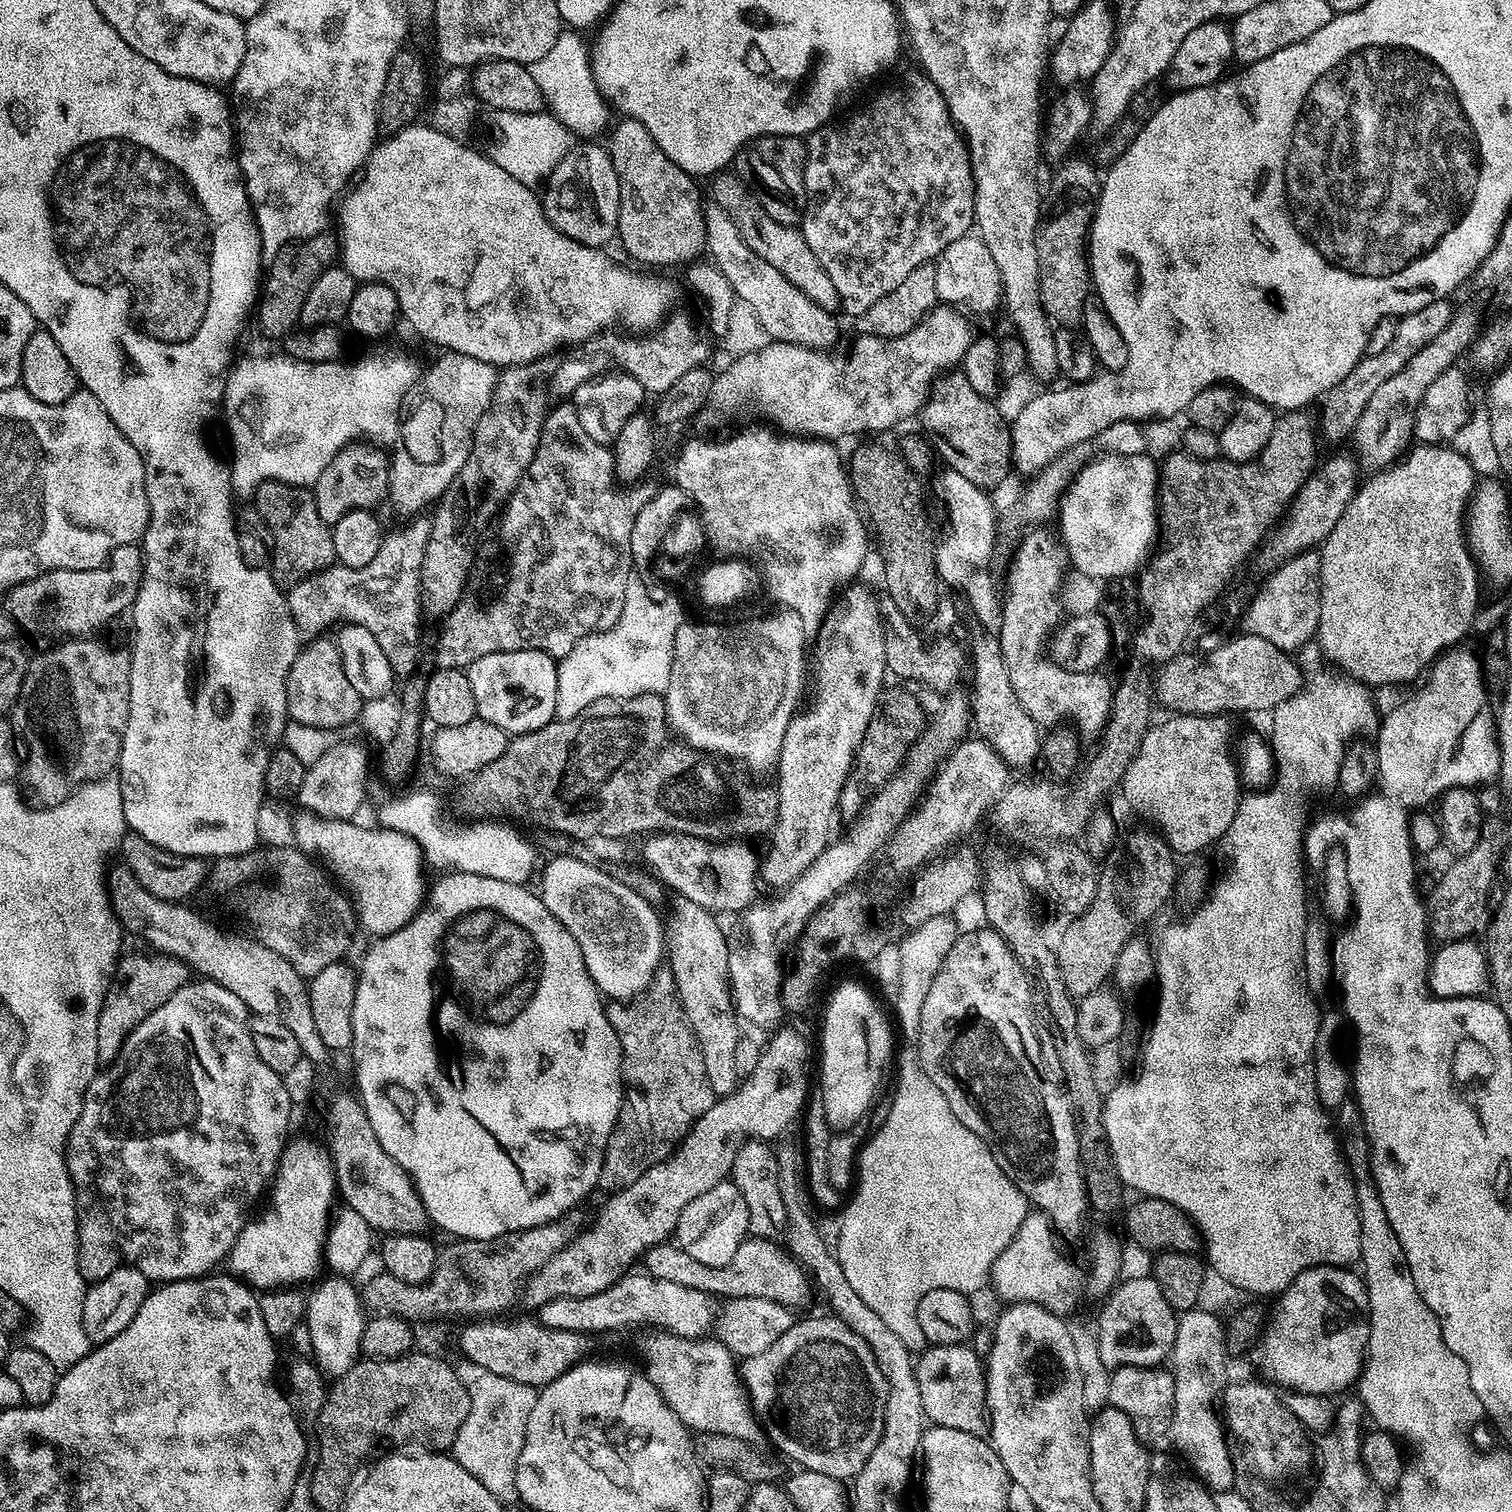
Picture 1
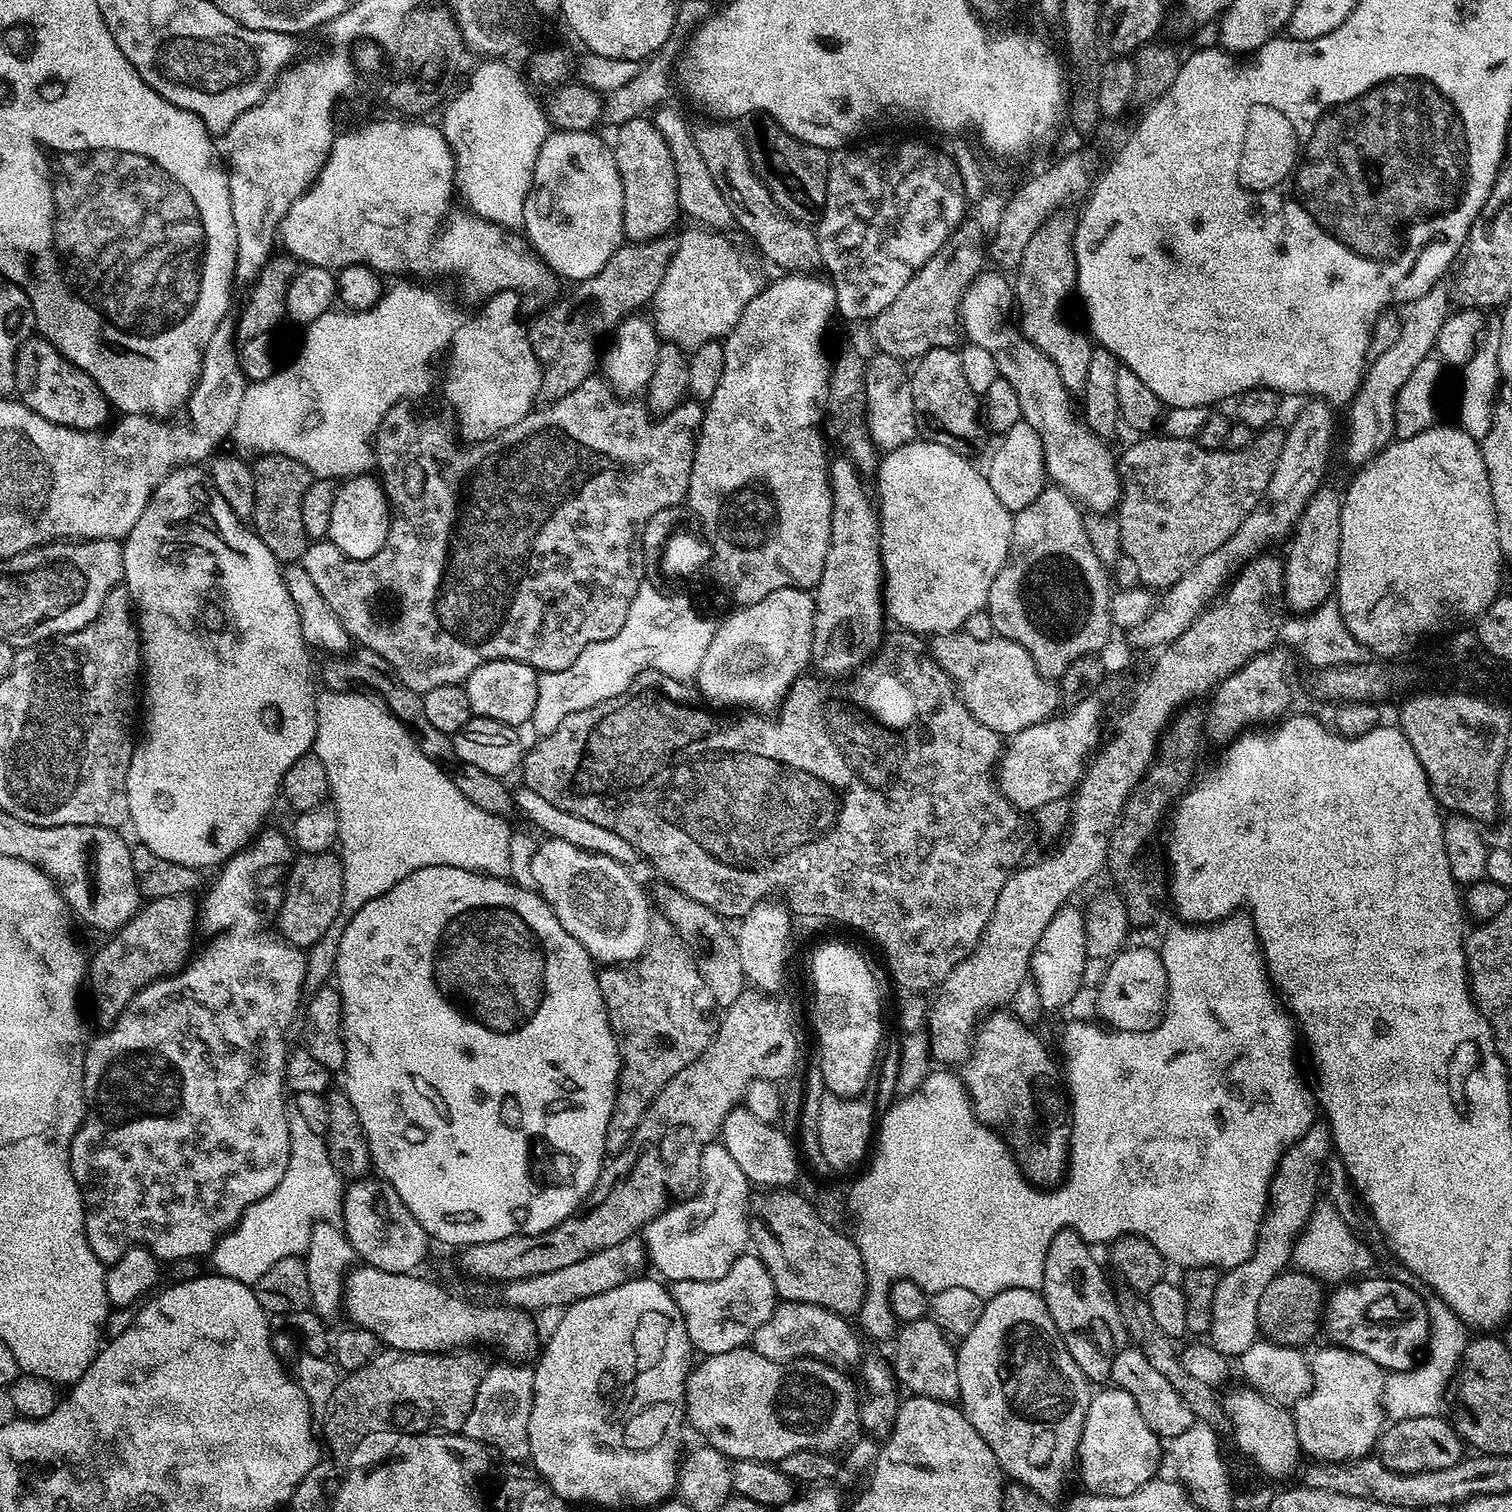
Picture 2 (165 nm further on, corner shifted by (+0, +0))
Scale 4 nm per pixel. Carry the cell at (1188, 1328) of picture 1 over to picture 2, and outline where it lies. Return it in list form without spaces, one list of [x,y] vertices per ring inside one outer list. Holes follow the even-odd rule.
[[[1327,1123],[1311,1124],[1306,1134],[1291,1144],[1278,1162],[1268,1188],[1268,1206],[1264,1209],[1264,1217],[1256,1235],[1256,1249],[1249,1260],[1227,1269],[1221,1275],[1218,1290],[1214,1294],[1210,1343],[1223,1356],[1238,1358],[1257,1339],[1260,1332],[1258,1301],[1262,1299],[1266,1286],[1270,1286],[1279,1272],[1289,1267],[1296,1239],[1308,1225],[1312,1210],[1318,1203],[1316,1191],[1322,1188],[1322,1173],[1326,1168],[1324,1159],[1328,1152],[1330,1156],[1331,1143],[1332,1131],[1328,1129]]]

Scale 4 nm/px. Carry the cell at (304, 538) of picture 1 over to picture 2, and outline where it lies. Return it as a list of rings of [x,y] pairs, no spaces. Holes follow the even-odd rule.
[[[260,454],[251,465],[254,478],[254,508],[250,517],[256,537],[281,565],[297,563],[306,554],[310,537],[302,526],[302,498],[313,482],[311,470],[289,456]]]

